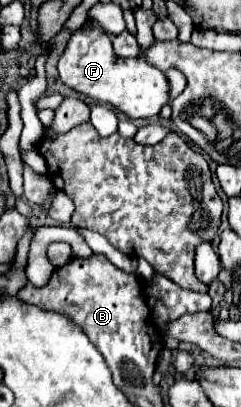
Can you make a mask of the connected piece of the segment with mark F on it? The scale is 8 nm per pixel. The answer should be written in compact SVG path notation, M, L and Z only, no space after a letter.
M99 27L77 29L59 59L61 81L95 101L109 103L129 119L153 117L169 101L169 85L165 73L143 59L121 59L113 53L109 35Z

